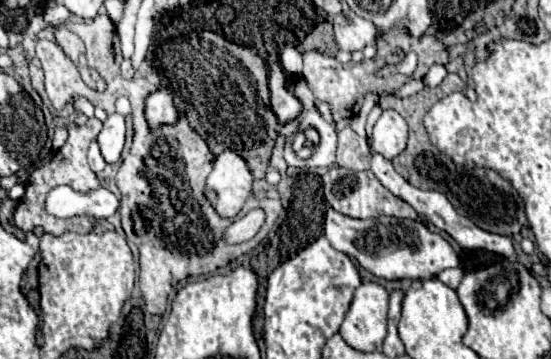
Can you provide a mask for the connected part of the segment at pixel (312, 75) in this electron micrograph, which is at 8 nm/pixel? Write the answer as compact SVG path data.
M391 42L379 44L377 58L365 60L361 64L355 64L355 66L347 66L347 68L341 62L337 62L334 57L325 56L325 54L321 54L317 50L309 50L309 52L303 54L303 76L305 76L307 84L309 84L309 88L313 90L315 98L329 102L331 112L333 112L333 120L339 122L343 118L353 118L359 112L359 108L363 106L365 94L369 94L369 92L377 94L381 90L393 92L395 88L409 82L409 76L403 76L403 74L391 74L387 78L381 78L381 76L375 74L379 68L383 68L387 64L395 64L399 60L401 60L401 46L395 46Z

